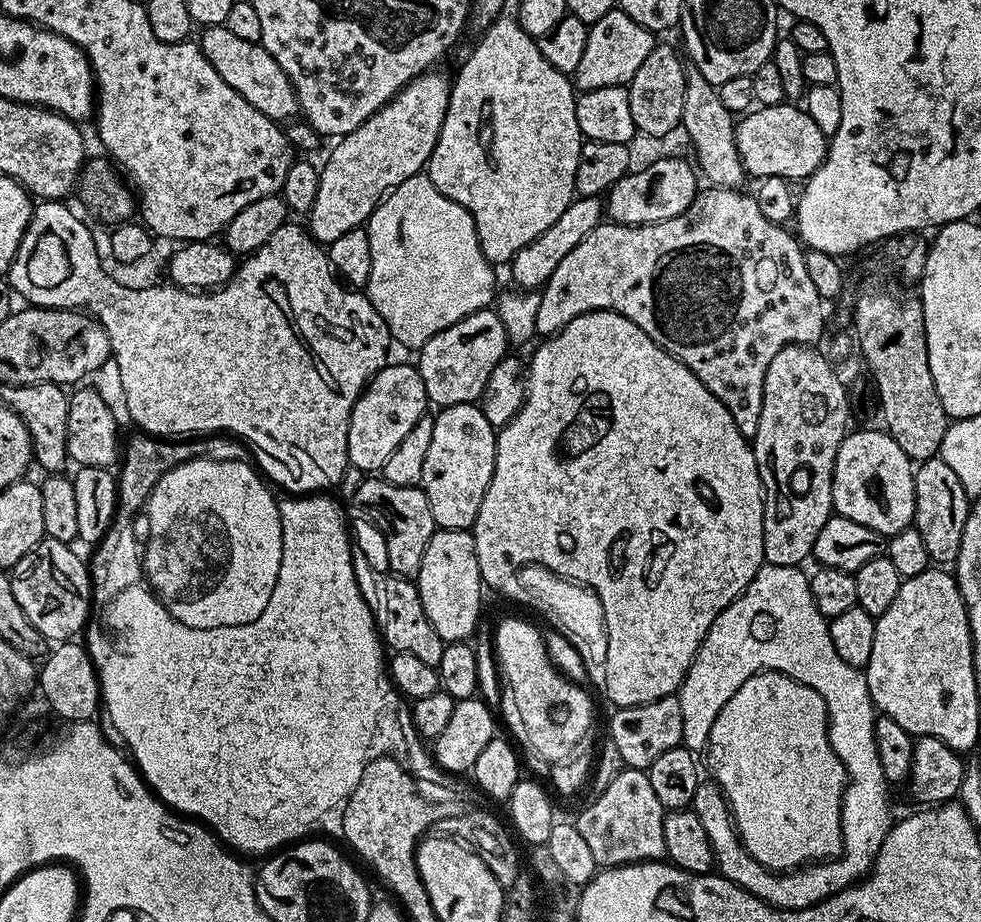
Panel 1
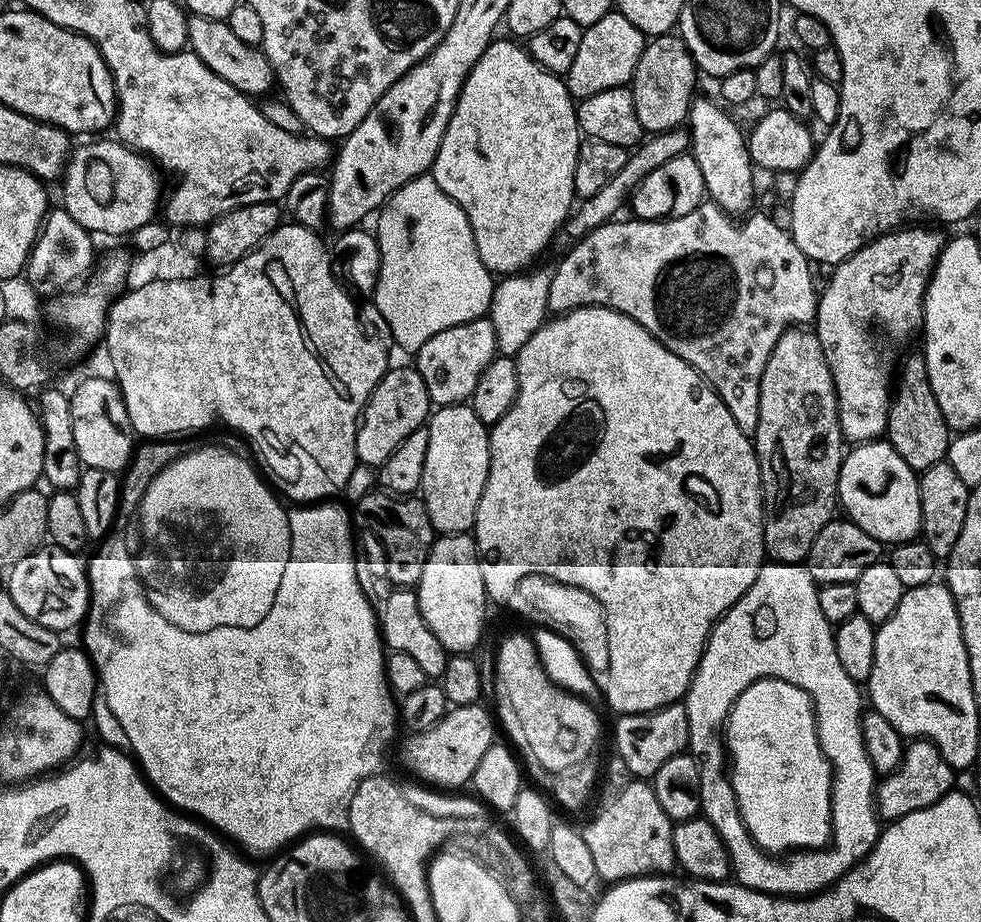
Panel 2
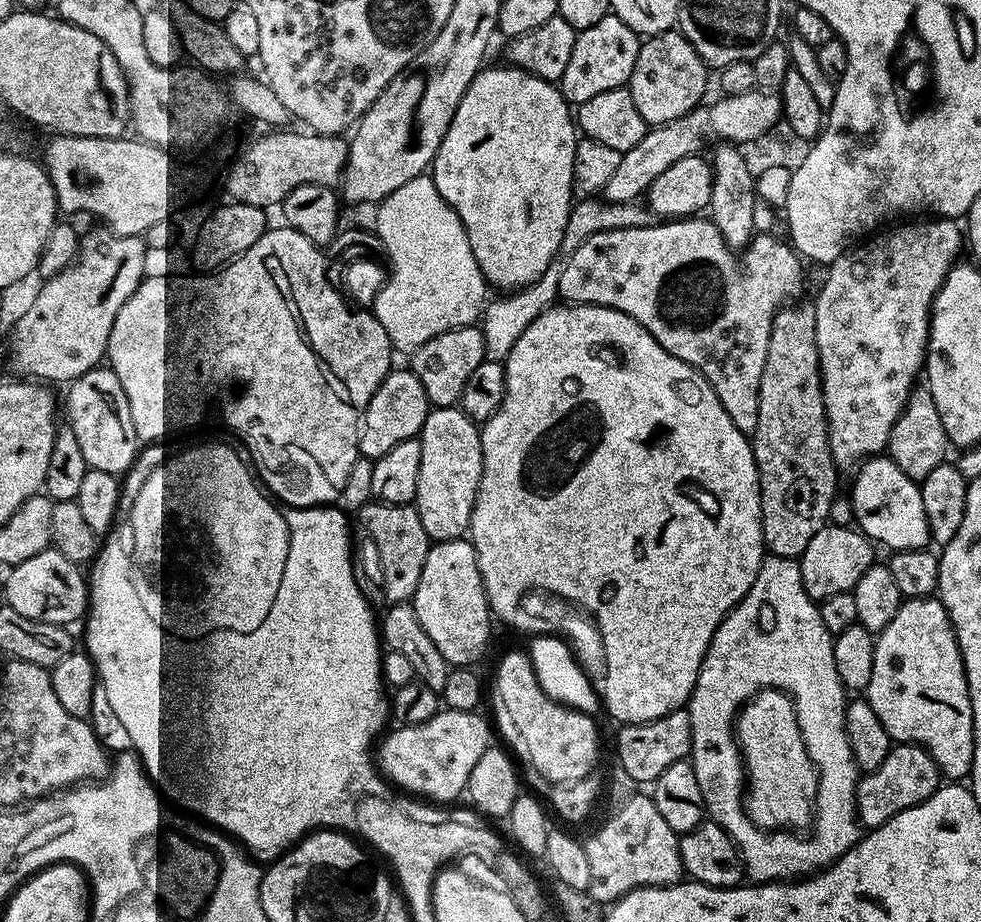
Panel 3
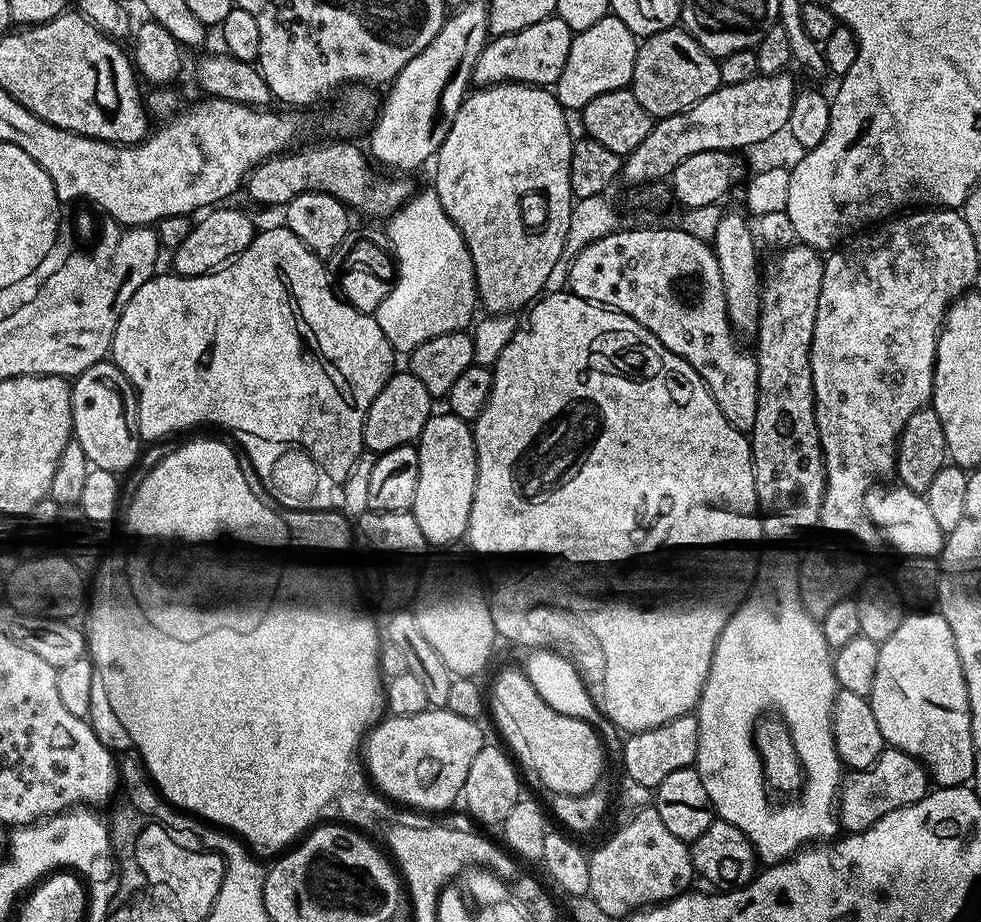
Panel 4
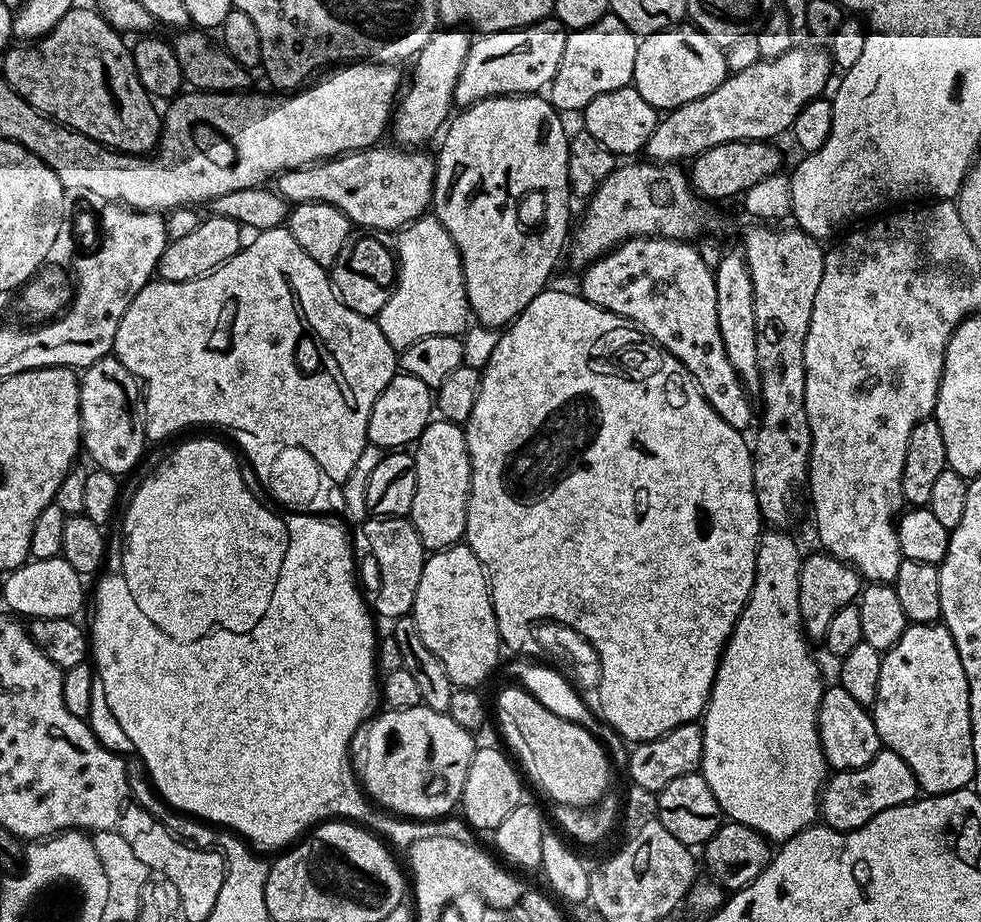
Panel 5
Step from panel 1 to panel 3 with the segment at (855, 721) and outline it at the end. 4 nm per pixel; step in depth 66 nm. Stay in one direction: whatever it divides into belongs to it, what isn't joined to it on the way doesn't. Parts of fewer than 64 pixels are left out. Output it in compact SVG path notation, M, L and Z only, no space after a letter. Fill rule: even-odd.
M769 555L764 563L760 565L758 574L754 578L754 586L750 586L750 590L740 599L740 603L724 617L724 621L718 626L718 630L714 634L714 638L710 642L710 646L704 655L704 661L700 667L700 673L696 679L692 696L688 699L686 705L688 713L690 714L690 726L692 727L692 754L690 763L694 766L694 774L698 774L698 787L702 789L702 798L704 799L704 810L707 819L713 820L718 826L722 826L722 830L726 830L726 834L730 834L730 838L736 844L736 849L740 851L740 857L744 863L745 877L747 877L752 884L774 884L777 882L807 878L830 867L838 858L842 858L842 854L846 854L846 850L853 848L853 846L860 841L862 835L862 825L856 811L856 784L860 781L862 772L857 765L856 755L852 753L850 738L844 725L844 715L848 709L848 704L846 703L846 699L844 700L846 689L842 681L838 678L838 666L834 666L833 639L833 633L828 632L826 626L822 626L822 618L820 617L820 609L817 601L811 600L806 594L806 586L802 586L802 570L800 569L799 563L797 563L795 559L787 556ZM766 688L778 688L781 692L786 692L792 697L792 704L796 708L798 726L802 730L802 740L806 742L808 756L814 762L818 773L816 802L819 807L817 807L814 812L814 829L816 828L816 833L814 833L813 836L804 836L808 834L797 834L792 830L765 830L759 828L748 814L746 807L746 773L740 755L740 745L737 744L734 735L734 725L740 709L743 708L757 692L763 692Z

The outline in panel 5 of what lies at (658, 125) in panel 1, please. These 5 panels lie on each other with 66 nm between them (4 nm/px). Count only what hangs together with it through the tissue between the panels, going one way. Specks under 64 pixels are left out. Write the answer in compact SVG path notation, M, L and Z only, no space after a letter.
M673 26L663 28L660 32L650 32L641 35L638 40L638 54L634 57L634 74L632 75L631 87L638 90L638 94L642 94L642 98L646 98L646 102L650 102L650 106L654 106L657 110L671 110L682 106L686 102L694 102L698 98L702 98L706 94L710 94L710 90L714 90L718 85L729 76L728 67L726 66L726 58L724 57L724 49L713 37L706 35L701 28L695 26Z

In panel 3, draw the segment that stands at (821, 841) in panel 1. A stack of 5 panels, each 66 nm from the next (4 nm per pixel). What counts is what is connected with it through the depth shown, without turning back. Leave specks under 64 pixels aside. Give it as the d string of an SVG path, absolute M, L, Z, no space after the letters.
M766 688L757 692L740 709L734 725L734 735L740 745L740 755L746 773L746 807L755 824L765 830L804 830L813 823L818 773L808 756L802 730L798 726L796 708L792 697L778 688Z

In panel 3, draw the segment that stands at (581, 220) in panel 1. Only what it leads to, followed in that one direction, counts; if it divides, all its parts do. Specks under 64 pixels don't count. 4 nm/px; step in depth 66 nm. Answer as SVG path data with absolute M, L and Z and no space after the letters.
M753 90L746 94L721 95L719 99L713 104L705 103L703 106L693 108L682 118L674 118L665 124L649 127L642 142L638 142L634 150L622 153L618 170L614 170L610 182L606 182L602 193L603 199L610 203L639 201L647 193L654 178L658 178L658 174L663 174L669 166L674 166L674 162L699 153L700 147L707 140L739 146L750 139L767 137L771 133L768 131L776 123L778 125L781 123L780 98L775 91Z

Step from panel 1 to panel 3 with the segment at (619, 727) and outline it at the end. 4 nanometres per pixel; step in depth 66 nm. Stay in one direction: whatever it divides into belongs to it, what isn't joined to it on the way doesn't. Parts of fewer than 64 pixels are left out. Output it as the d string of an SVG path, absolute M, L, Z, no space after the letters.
M687 707L674 710L657 720L642 722L641 724L625 724L619 729L616 736L616 756L620 759L620 768L636 784L651 786L674 762L688 760L692 754L692 727L690 726L690 714Z

